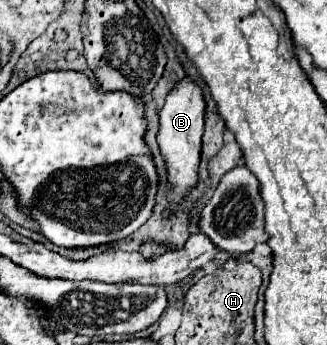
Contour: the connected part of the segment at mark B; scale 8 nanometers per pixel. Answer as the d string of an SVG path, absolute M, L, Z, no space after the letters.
M183 77L167 93L165 105L159 115L161 115L161 129L157 133L157 141L161 147L161 155L167 163L169 181L173 183L169 201L171 205L175 205L187 193L187 189L191 189L197 183L201 137L203 137L203 115L205 115L205 101L203 101L201 87L191 77Z

